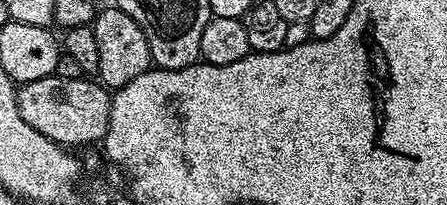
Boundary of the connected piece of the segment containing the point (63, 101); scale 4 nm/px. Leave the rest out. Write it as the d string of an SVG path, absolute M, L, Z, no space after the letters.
M55 75L34 79L23 82L17 88L16 98L22 119L26 119L34 131L42 131L46 139L65 147L103 142L110 127L112 93L92 79L62 79Z

